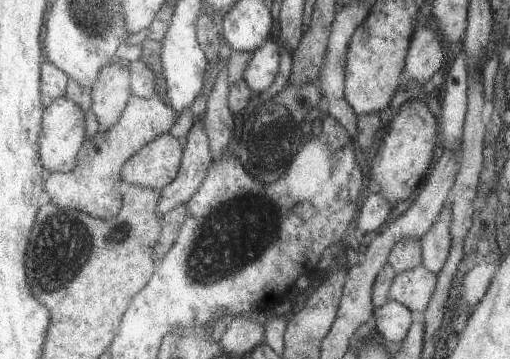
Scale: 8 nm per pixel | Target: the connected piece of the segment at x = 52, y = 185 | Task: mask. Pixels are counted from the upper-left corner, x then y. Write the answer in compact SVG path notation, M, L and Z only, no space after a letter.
M157 93L151 97L131 97L123 109L123 115L119 117L119 123L111 127L107 133L95 133L93 137L87 137L79 151L75 167L69 173L51 173L43 183L43 191L49 197L49 203L63 209L75 209L81 213L87 213L95 219L111 219L117 215L121 207L121 197L129 185L125 185L119 177L119 171L123 163L135 155L143 145L157 139L159 135L165 135L171 131L173 123L177 119L177 113L165 105Z

